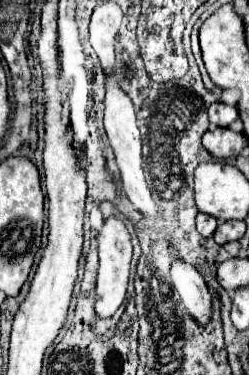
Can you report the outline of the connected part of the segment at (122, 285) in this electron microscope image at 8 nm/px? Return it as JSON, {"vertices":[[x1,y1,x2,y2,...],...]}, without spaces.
{"vertices":[[116,217,104,219,104,225,98,233,98,255,100,255,100,267,98,267,98,281,96,281,96,313,100,317,110,317,126,297,128,271,132,259,132,237,120,219]]}

